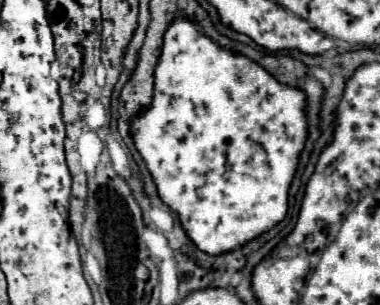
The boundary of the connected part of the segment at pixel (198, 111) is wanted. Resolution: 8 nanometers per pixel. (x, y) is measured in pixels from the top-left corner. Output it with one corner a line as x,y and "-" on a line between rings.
178,19
168,27
168,31
164,35
162,55
160,55
160,61
154,71
154,79
156,81
154,81
152,107
132,119
132,137
134,137
136,149
140,151
140,155
146,161
148,171
152,173
152,179
158,187
160,199
178,213
180,223
182,223
184,231
188,233
188,237
194,241
194,245
208,255
228,253
228,251
242,247
250,239
262,235
264,231
272,229
276,223
280,223
288,211
288,187
290,187
290,181
296,173
298,153
302,151
304,141
306,141
306,111
304,111
306,97
304,97
304,93
300,89
278,83
266,69
262,69
258,63
250,61
248,57
220,49
212,39
204,37
198,31
198,25
192,23
190,19

